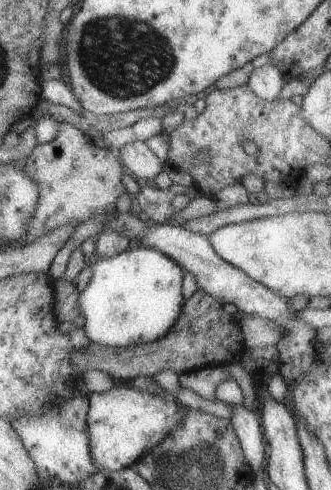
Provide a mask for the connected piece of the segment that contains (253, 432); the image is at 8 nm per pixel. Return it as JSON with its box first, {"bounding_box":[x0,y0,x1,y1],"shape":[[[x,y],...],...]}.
{"bounding_box":[229,405,265,473],"shape":[[[242,405],[229,406],[232,408],[232,416],[229,420],[239,447],[242,449],[245,463],[251,473],[259,473],[265,462],[260,422],[253,412],[246,410]]]}

